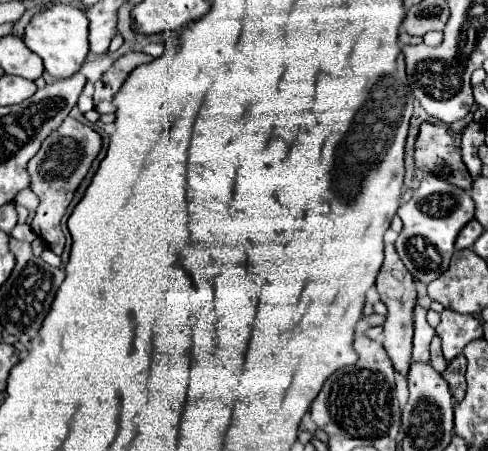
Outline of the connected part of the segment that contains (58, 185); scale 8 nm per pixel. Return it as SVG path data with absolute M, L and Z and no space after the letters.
M68 116L60 124L60 128L42 142L38 154L28 162L28 172L30 172L30 178L32 178L30 188L40 198L36 216L34 216L30 226L48 244L48 248L56 254L62 254L64 244L66 244L64 232L60 228L60 220L66 214L66 208L68 208L76 188L86 178L92 162L96 160L96 156L100 152L100 148L102 148L100 134L94 132L90 126L86 126L86 124Z

